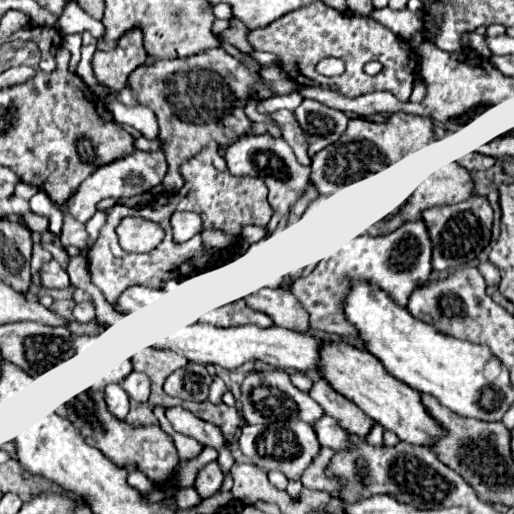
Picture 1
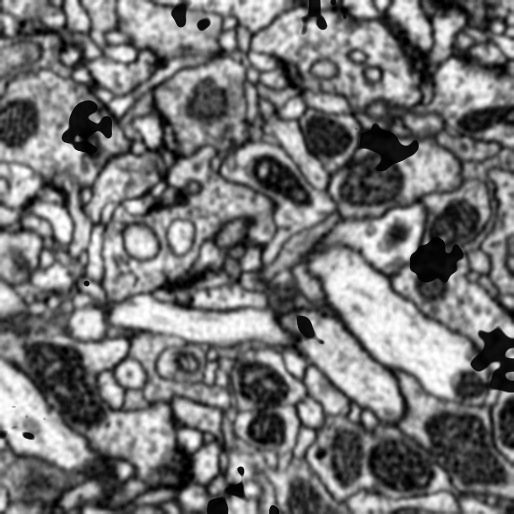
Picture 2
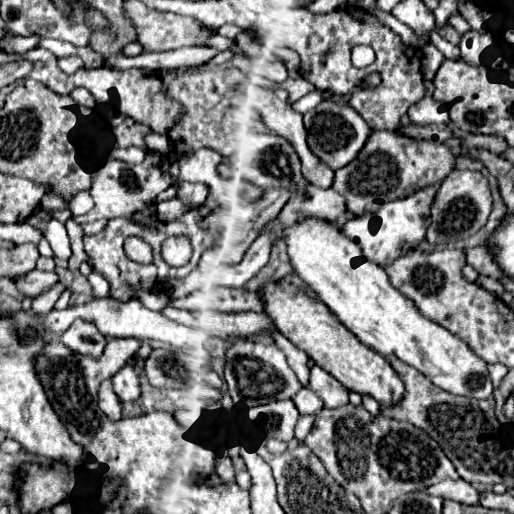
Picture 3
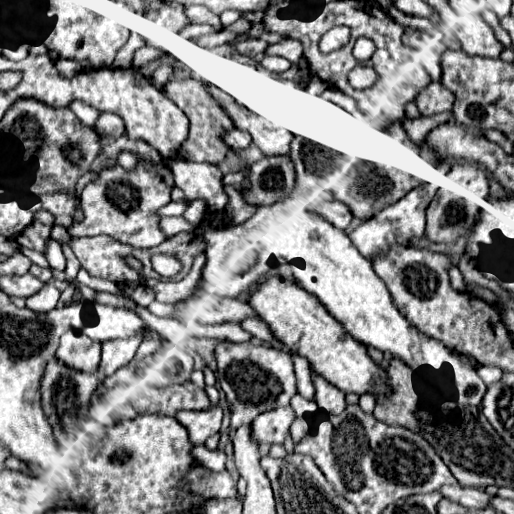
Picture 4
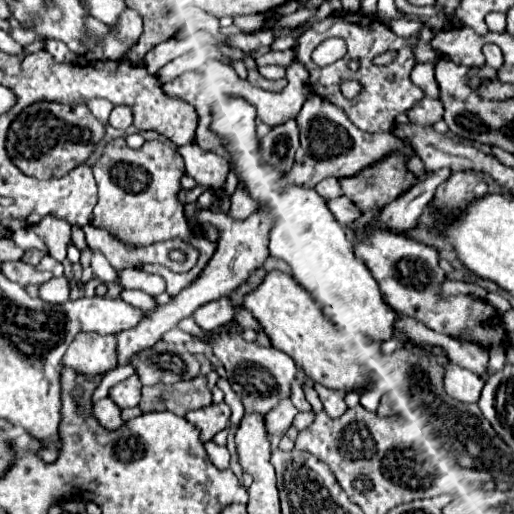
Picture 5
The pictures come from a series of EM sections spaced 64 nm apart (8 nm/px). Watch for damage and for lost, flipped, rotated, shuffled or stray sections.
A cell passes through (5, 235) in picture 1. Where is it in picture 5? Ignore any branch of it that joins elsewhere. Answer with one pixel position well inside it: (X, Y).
(32, 256)

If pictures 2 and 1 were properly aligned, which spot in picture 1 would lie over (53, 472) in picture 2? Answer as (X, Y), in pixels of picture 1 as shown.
(63, 482)

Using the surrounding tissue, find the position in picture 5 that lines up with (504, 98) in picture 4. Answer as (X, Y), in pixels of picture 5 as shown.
(497, 108)

